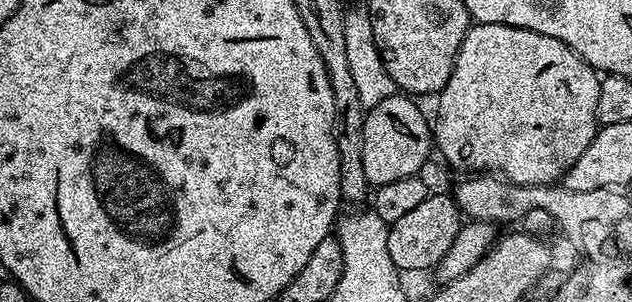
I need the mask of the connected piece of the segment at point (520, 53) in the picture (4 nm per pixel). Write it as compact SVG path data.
M474 23L466 31L464 41L460 45L460 53L454 62L452 77L448 77L448 85L438 92L438 116L432 119L432 143L438 151L462 173L497 173L501 178L511 183L528 185L529 187L544 187L554 185L561 180L567 169L576 165L576 157L592 145L592 137L600 126L596 117L596 97L598 96L598 81L600 75L590 67L568 45L556 41L556 37L544 37L544 33L536 33L528 29L520 29L503 23Z

